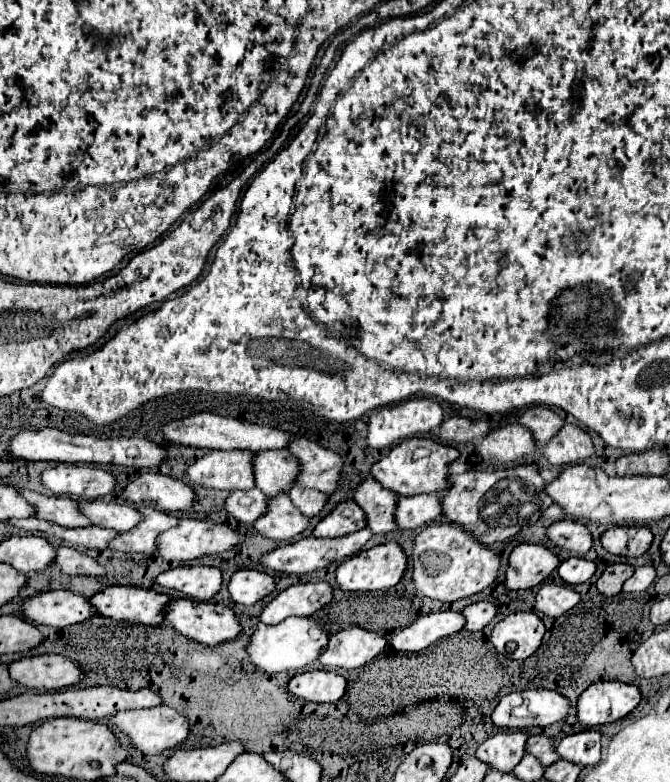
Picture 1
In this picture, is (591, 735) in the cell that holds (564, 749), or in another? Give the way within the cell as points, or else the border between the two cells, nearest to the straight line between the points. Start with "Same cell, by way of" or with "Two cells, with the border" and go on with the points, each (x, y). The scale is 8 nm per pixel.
Same cell, by way of (576, 738)

